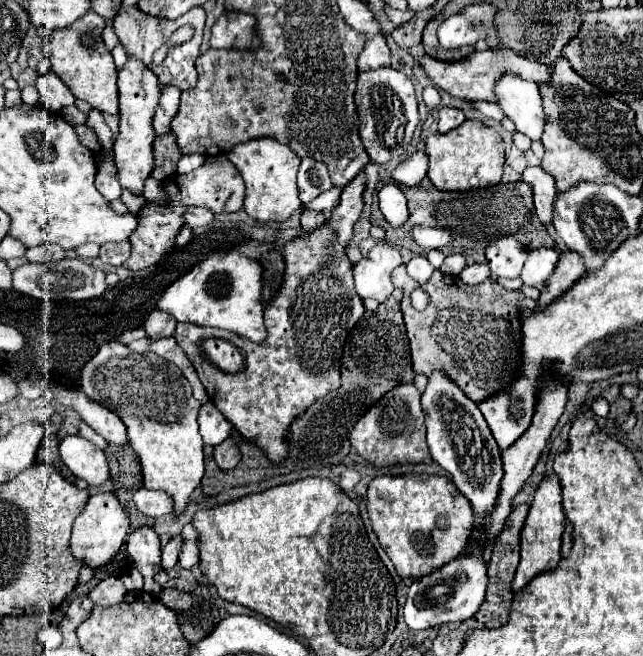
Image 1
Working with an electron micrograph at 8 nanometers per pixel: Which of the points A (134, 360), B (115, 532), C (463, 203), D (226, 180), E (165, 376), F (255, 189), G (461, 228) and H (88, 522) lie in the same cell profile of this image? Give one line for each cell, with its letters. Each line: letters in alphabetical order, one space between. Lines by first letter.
A E
B H
C G
D
F

